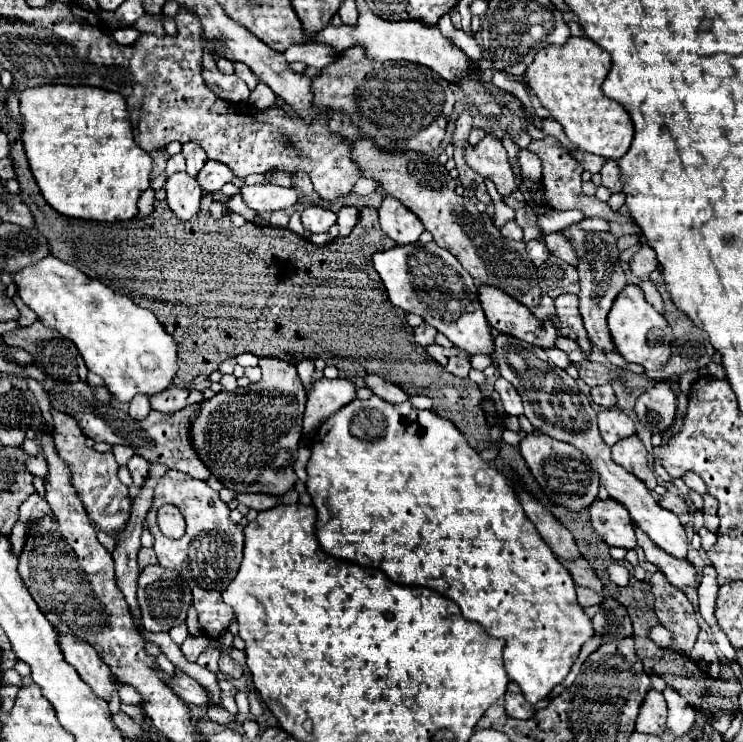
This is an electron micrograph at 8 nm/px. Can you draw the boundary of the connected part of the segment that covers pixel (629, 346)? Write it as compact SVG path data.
M627 284L619 292L607 322L613 344L627 362L637 362L645 370L661 370L667 366L667 358L671 358L671 326L667 326L667 320L645 300L645 292L637 284Z

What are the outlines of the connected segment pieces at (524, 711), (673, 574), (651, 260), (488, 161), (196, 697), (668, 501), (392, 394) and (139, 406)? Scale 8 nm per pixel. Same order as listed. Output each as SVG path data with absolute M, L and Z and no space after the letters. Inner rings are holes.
M509 682L507 686L507 694L505 694L505 712L511 716L511 718L531 718L533 716L533 706L527 704L527 700L523 698L519 686L515 682Z
M635 530L635 534L637 534L637 544L645 550L645 558L653 562L657 568L661 568L673 586L685 590L695 584L697 572L687 558L675 558L673 554L667 554L665 550L655 546L641 530Z
M643 244L643 248L631 258L629 268L631 268L631 272L633 272L637 278L647 280L649 274L659 268L659 262L657 262L657 258L655 258L655 250L651 250L651 246Z
M487 134L475 146L475 150L467 150L465 160L477 174L481 174L483 178L491 178L499 194L511 194L517 190L517 180L507 150L501 138L497 138L495 134Z
M175 672L175 678L171 680L171 688L187 704L209 706L209 700L211 700L209 690L199 686L199 682L195 682L193 678L187 678L187 674L183 672Z
M665 492L665 494L661 496L659 504L661 504L663 508L667 508L667 510L675 512L679 518L681 518L681 516L685 516L685 514L689 512L689 508L687 508L687 502L685 502L681 496L671 496L671 492Z
M377 374L365 376L365 382L367 382L367 386L369 386L379 398L383 398L383 400L387 400L387 402L391 402L391 404L401 404L401 402L409 400L409 394L407 394L401 386L391 384L391 382L385 382L385 380L379 378Z
M145 394L135 396L135 398L131 400L131 404L129 404L129 414L131 414L131 418L135 418L135 420L143 420L143 418L149 414L149 410L151 410L151 406L149 406L149 396L145 396Z

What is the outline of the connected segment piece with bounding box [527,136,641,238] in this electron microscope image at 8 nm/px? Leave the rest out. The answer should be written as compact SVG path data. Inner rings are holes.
M547 136L547 138L541 138L541 140L531 140L527 148L531 152L535 152L543 162L541 184L543 184L545 200L547 200L549 208L555 208L555 210L581 210L583 216L587 216L587 218L605 218L609 222L609 232L615 238L621 238L621 236L637 236L637 238L641 238L641 230L635 226L633 218L623 216L621 212L615 212L607 202L601 202L597 198L589 198L589 196L583 194L583 190L581 190L583 166L575 158L571 158L567 154L567 150L563 150L563 146L561 146L561 142L557 138Z

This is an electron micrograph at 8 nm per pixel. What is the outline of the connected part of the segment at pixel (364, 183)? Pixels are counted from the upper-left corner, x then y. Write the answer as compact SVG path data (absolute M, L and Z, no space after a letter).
M362 177L355 184L351 193L365 196L377 190L381 190L381 187L375 180Z

